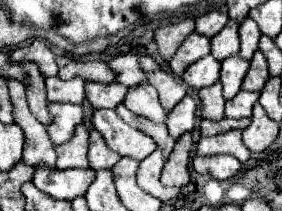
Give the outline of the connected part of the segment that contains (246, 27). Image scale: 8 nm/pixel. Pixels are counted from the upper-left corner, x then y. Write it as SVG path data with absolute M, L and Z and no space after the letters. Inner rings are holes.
M247 17L247 19L239 25L239 39L241 39L241 51L239 51L239 57L251 59L253 53L257 51L259 37L261 37L261 31L259 31L257 23L255 23L253 19Z

